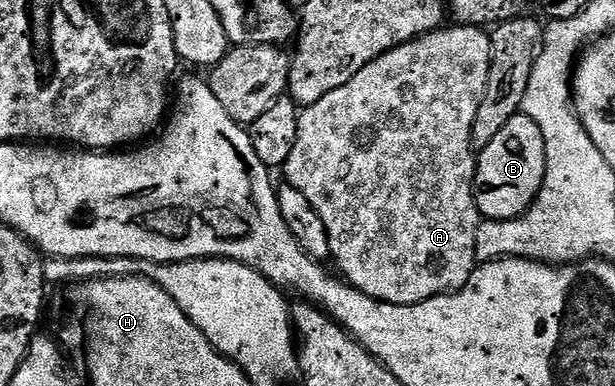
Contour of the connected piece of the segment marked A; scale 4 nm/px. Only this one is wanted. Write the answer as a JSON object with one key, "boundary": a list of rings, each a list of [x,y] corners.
{"boundary":[[[449,25],[395,45],[361,67],[361,71],[357,71],[357,75],[353,75],[353,79],[349,79],[345,87],[337,87],[337,91],[329,91],[325,99],[317,99],[317,103],[306,106],[299,114],[297,143],[293,143],[293,152],[289,154],[285,166],[286,184],[297,187],[297,191],[301,191],[301,195],[305,195],[309,203],[313,203],[313,211],[321,215],[321,223],[325,223],[325,231],[329,231],[330,260],[339,264],[338,272],[347,284],[390,305],[416,305],[425,299],[439,297],[442,293],[453,293],[456,289],[465,287],[477,267],[475,244],[481,218],[475,202],[477,153],[471,148],[471,132],[473,119],[477,119],[477,107],[481,107],[481,99],[485,99],[485,87],[489,83],[491,35],[486,28],[478,25]]]}

